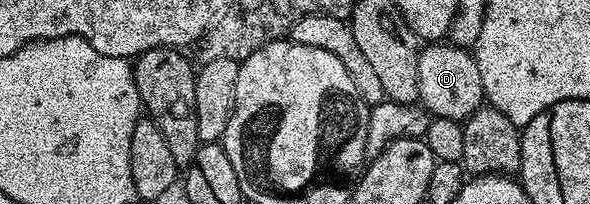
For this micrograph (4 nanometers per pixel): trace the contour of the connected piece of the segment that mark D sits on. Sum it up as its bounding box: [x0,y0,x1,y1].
[418,42,485,121]

